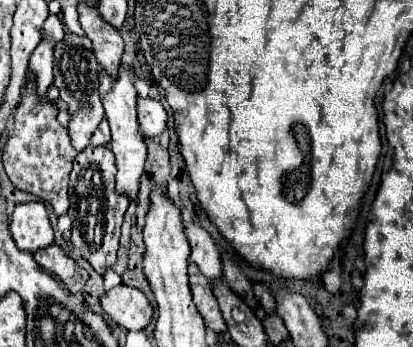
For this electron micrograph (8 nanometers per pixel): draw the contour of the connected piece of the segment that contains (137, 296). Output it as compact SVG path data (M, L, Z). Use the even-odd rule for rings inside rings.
M119 284L105 292L101 298L103 312L121 328L143 330L153 316L153 308L145 294L137 288Z

